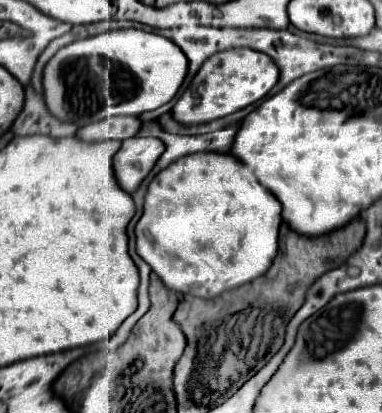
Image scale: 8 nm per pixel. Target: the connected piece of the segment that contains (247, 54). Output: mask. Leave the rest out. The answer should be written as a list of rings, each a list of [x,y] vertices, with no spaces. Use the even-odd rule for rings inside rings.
[[[250,48],[224,50],[220,54],[214,54],[204,62],[204,66],[200,66],[192,84],[174,104],[172,116],[176,122],[184,126],[198,126],[204,122],[212,122],[216,118],[228,116],[258,102],[270,92],[276,80],[278,80],[278,68],[270,56]]]

